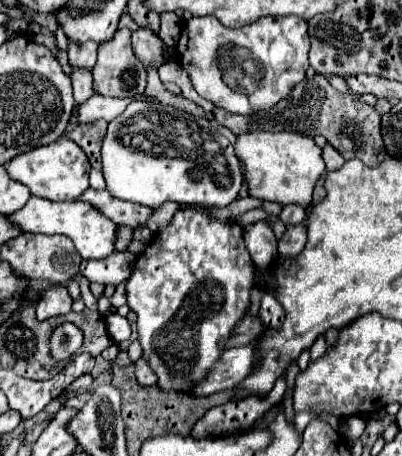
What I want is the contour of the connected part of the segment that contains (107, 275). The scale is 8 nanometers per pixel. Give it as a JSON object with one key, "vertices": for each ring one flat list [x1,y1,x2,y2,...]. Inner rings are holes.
{"vertices":[[115,251,113,255,107,255,101,261,93,261,93,259,81,261,79,273,83,277,87,277,89,281,97,281,103,285,119,285,119,283,127,281,127,277,131,275,133,263,135,263,133,253,129,253,129,251,117,253]]}

